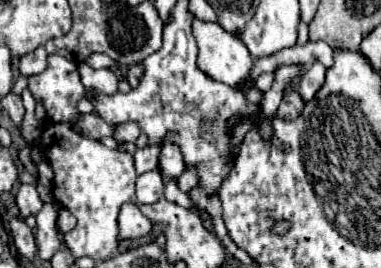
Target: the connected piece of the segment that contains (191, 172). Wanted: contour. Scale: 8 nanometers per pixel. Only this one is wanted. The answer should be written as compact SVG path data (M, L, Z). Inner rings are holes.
M193 167L187 169L177 179L177 185L180 188L180 190L184 193L189 192L197 184L198 184L198 176L196 173L196 169L194 169Z

